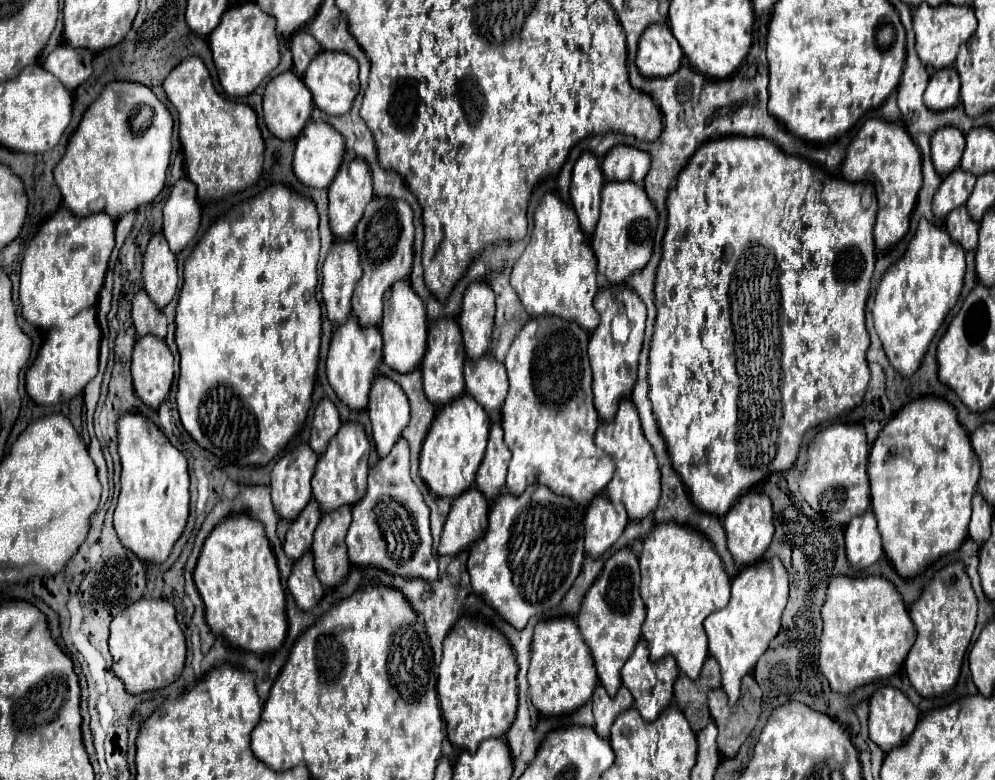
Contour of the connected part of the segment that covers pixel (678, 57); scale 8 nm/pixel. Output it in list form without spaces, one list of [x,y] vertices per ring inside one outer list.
[[[667,24],[649,26],[637,44],[637,70],[641,76],[671,76],[681,66],[683,52]]]

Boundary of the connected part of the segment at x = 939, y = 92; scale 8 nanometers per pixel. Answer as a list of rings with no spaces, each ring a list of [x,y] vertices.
[[[941,68],[937,70],[931,80],[929,86],[925,90],[925,106],[929,106],[929,110],[949,110],[953,106],[959,104],[959,76],[957,70],[951,68]]]

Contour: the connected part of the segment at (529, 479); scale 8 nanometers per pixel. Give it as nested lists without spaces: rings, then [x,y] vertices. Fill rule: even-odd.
[[[537,316],[519,330],[509,348],[505,358],[509,392],[501,418],[505,444],[513,452],[507,474],[507,490],[513,496],[527,486],[543,484],[561,496],[571,496],[579,508],[587,508],[613,478],[613,458],[593,442],[599,416],[593,406],[587,342],[589,334],[579,324]]]

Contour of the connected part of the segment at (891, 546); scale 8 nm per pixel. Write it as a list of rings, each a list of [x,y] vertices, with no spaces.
[[[925,396],[925,398],[917,398],[917,400],[909,402],[907,406],[903,406],[895,414],[895,418],[891,418],[885,424],[885,428],[879,432],[877,440],[873,442],[873,448],[871,448],[871,454],[869,454],[869,472],[867,474],[869,474],[869,484],[871,484],[871,508],[875,512],[877,524],[879,524],[879,534],[883,536],[883,550],[885,550],[885,556],[889,558],[891,566],[897,570],[899,576],[903,576],[903,578],[915,578],[931,562],[935,562],[937,558],[941,558],[947,552],[957,550],[963,544],[963,540],[967,538],[967,526],[969,526],[969,518],[971,518],[971,498],[973,498],[973,492],[975,492],[977,480],[979,480],[979,458],[975,456],[975,452],[971,448],[967,430],[957,422],[955,408],[947,400],[935,398],[935,396]]]

